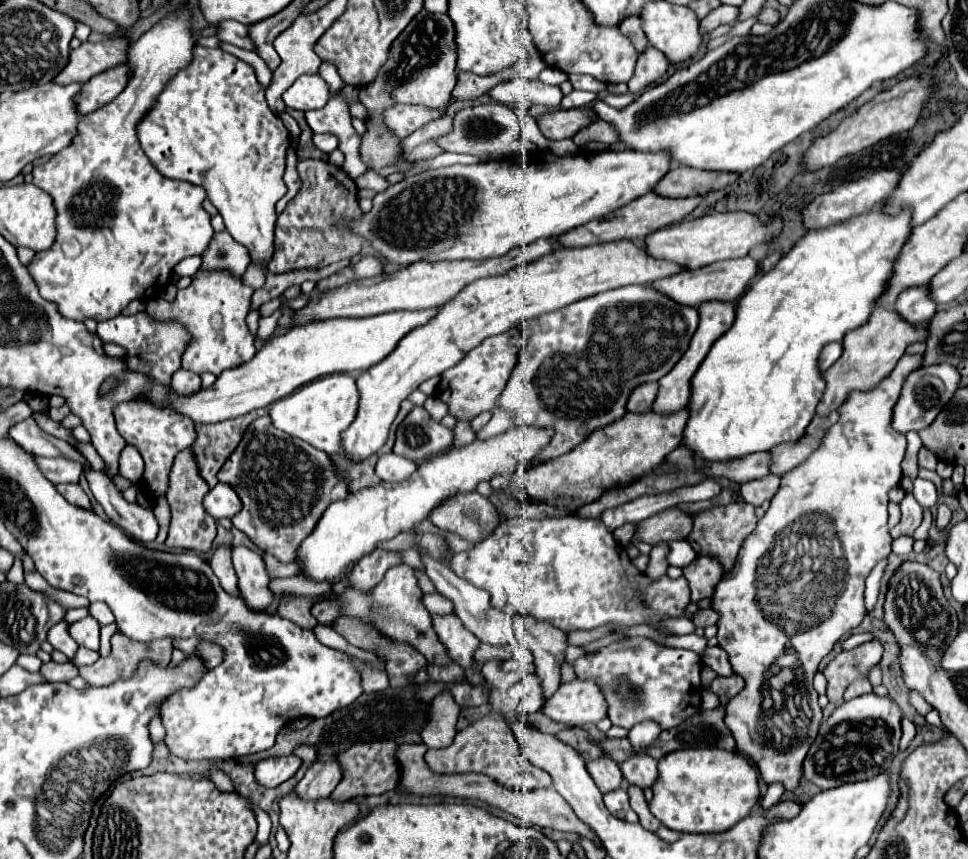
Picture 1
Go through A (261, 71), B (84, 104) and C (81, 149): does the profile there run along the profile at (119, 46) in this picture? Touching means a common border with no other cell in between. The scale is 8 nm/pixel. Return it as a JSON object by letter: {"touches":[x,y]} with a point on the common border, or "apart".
{"A":"apart","B":{"touches":[103,70]},"C":{"touches":[126,54]}}

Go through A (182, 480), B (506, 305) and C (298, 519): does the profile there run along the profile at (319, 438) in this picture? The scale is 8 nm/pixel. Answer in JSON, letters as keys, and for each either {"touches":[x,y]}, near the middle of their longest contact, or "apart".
{"A":"apart","B":{"touches":[354,418]},"C":{"touches":[296,436]}}

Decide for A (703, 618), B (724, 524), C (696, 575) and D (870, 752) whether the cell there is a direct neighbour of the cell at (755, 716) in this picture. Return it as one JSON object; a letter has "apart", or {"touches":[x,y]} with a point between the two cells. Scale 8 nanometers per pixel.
{"A":{"touches":[717,614]},"B":{"touches":[741,547]},"C":{"touches":[716,584]},"D":{"touches":[809,746]}}

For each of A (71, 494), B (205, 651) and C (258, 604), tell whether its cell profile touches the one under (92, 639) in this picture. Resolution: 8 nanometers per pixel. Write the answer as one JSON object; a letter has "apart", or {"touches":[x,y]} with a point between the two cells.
{"A":"apart","B":"apart","C":"apart"}

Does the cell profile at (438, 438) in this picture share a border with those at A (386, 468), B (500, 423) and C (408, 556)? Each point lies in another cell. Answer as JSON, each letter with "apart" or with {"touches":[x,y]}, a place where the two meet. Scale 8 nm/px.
{"A":{"touches":[404,456]},"B":"apart","C":"apart"}

